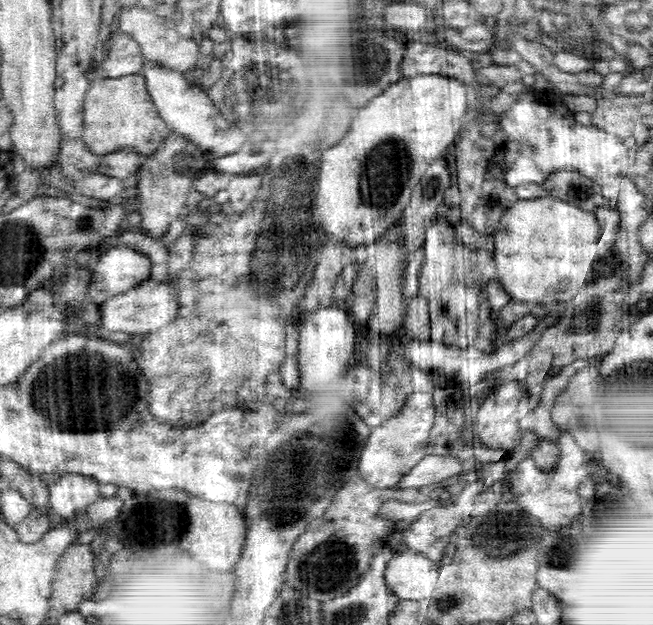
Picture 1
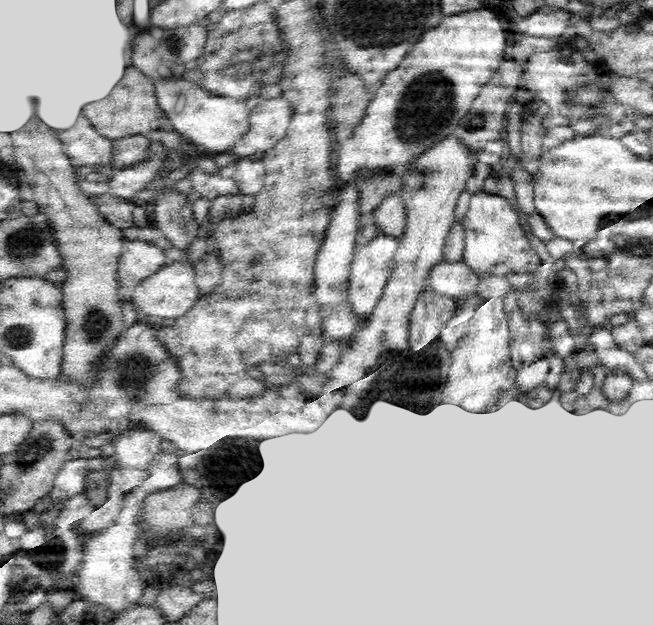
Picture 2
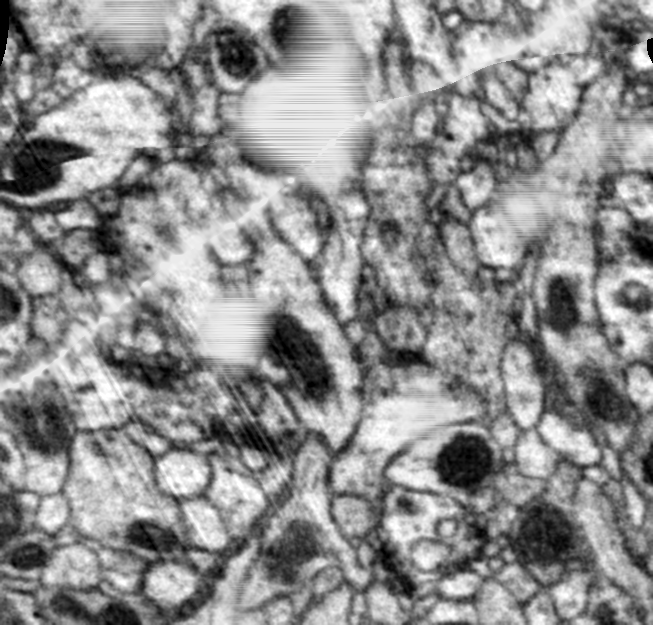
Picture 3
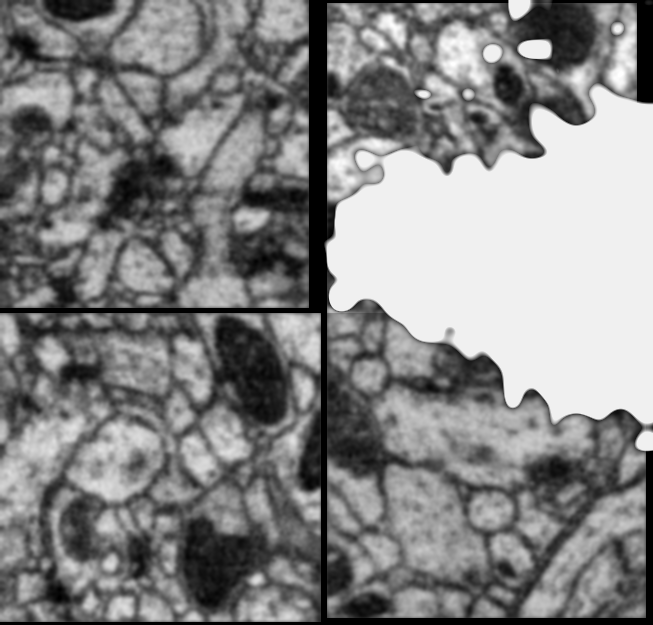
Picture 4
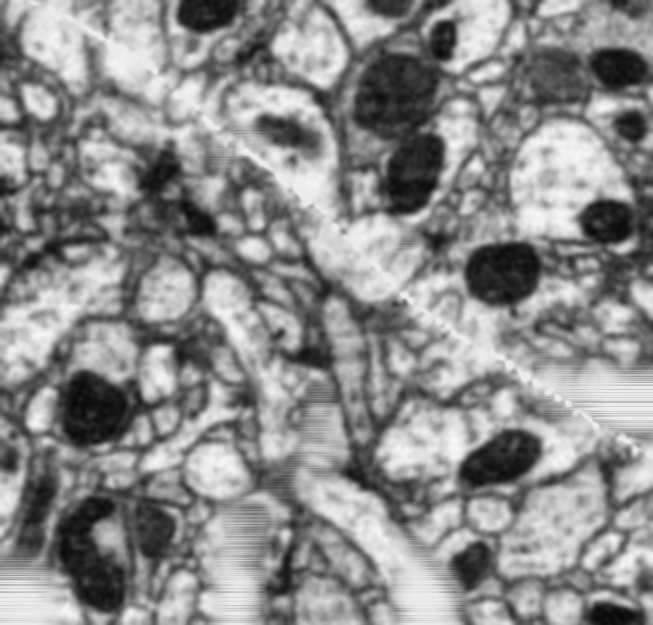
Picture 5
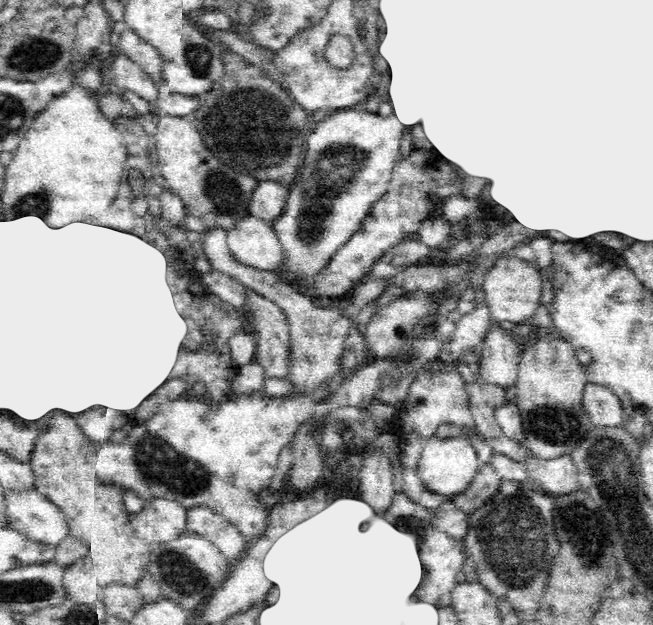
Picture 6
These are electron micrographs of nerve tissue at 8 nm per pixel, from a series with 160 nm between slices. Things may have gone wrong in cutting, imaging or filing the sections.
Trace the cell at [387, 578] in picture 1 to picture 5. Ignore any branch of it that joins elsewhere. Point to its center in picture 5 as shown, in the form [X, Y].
[492, 515]

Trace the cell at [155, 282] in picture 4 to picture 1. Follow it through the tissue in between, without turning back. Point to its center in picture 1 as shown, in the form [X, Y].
[149, 308]

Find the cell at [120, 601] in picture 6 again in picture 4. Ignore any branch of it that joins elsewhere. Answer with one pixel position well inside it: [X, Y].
[454, 604]

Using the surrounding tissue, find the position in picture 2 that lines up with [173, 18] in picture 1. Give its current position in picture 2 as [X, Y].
[154, 9]

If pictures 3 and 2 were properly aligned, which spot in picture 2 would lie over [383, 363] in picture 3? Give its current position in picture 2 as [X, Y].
[287, 402]

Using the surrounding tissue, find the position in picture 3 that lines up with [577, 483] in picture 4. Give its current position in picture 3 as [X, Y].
[267, 449]

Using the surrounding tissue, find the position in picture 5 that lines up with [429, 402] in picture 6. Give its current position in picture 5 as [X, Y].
[229, 403]

